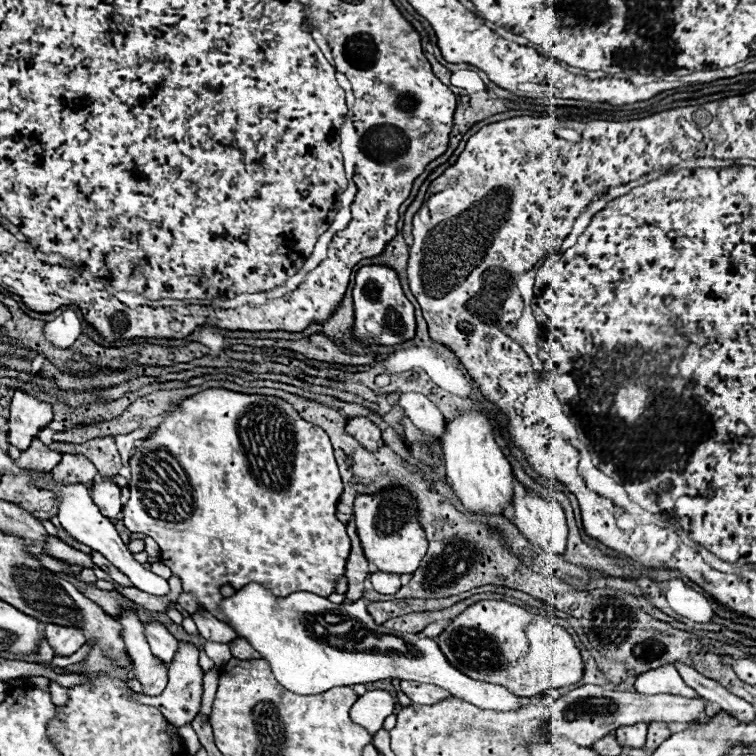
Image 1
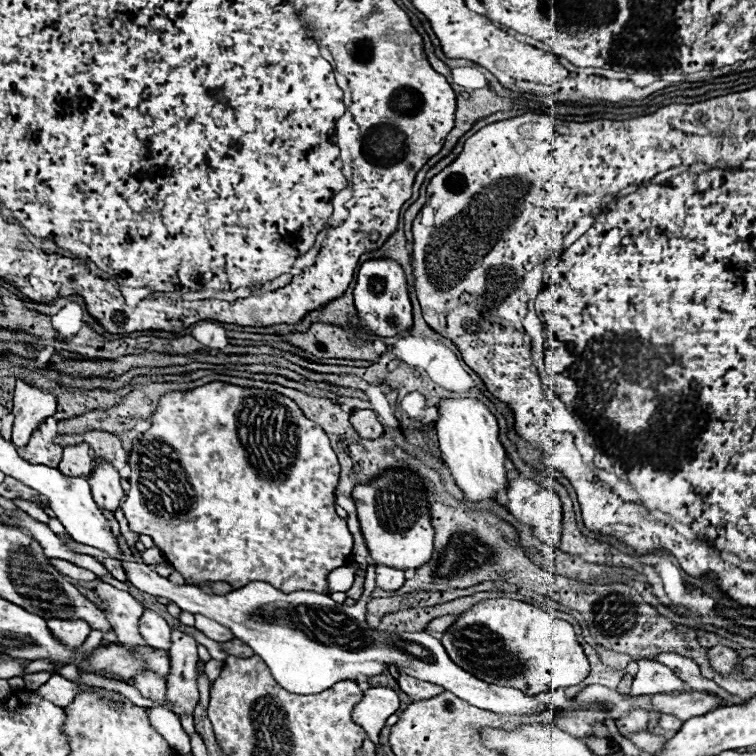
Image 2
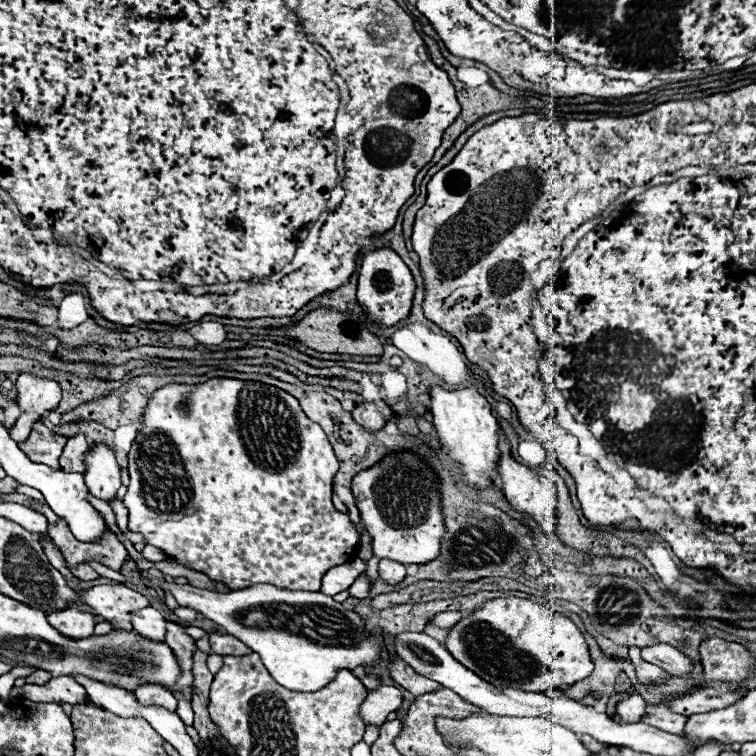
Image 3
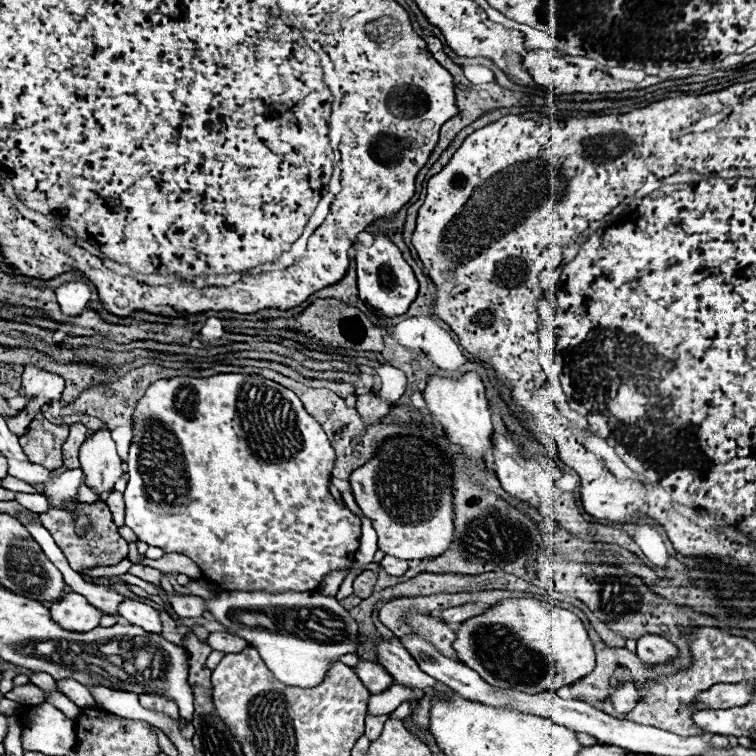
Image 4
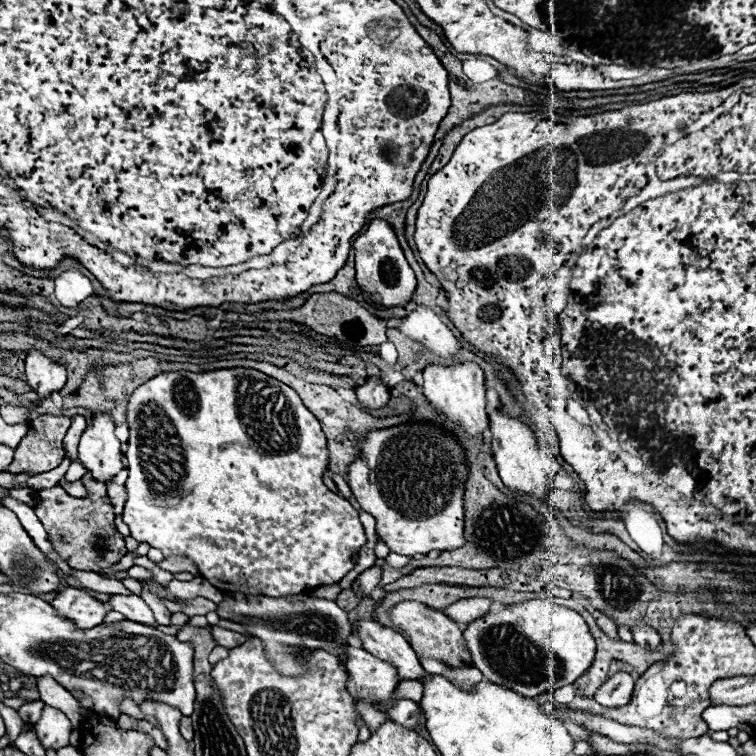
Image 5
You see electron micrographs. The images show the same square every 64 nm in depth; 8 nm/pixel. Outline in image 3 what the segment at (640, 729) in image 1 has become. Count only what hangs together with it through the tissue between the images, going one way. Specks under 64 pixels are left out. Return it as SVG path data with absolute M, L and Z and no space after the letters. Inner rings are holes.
M636 692L626 694L622 700L618 700L616 712L612 714L612 718L616 722L636 722L644 714L644 706L646 706L646 700L640 694Z

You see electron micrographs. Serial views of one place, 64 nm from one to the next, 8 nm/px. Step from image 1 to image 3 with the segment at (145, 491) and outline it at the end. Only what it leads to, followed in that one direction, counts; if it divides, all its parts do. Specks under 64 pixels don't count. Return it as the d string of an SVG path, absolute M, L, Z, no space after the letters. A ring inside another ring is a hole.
M210 378L202 384L164 384L150 396L146 404L142 428L134 438L128 458L130 484L126 496L122 498L128 508L128 528L132 532L140 532L146 538L146 544L160 548L166 556L182 560L196 572L204 572L210 580L226 584L230 590L248 588L248 584L274 584L286 590L320 590L322 576L330 568L356 558L356 548L360 542L356 526L348 514L338 512L332 504L332 482L334 472L338 470L334 450L322 428L302 412L298 400L276 386L236 378Z

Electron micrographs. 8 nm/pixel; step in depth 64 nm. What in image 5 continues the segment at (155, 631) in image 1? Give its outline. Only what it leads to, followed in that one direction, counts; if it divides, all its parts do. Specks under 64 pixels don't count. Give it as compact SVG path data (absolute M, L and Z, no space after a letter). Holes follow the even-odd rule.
M114 594L114 596L110 596L110 606L112 606L112 610L122 612L132 622L142 622L142 624L154 622L152 610L136 594Z

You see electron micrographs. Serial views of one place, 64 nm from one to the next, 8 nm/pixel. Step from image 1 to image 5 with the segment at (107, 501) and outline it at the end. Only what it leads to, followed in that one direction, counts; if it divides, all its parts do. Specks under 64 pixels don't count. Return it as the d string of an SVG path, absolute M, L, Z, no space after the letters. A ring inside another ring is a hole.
M98 412L88 422L78 448L78 458L88 472L100 482L108 482L120 472L120 440L114 434L116 426L110 414Z

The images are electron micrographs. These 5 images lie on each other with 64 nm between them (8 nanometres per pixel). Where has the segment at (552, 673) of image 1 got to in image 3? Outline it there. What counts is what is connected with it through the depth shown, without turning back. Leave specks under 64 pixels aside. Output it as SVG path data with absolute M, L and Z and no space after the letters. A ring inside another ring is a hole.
M496 598L476 608L470 616L462 618L452 626L446 648L464 664L468 670L476 672L482 680L490 684L504 684L504 688L520 688L524 692L546 692L550 688L562 688L576 684L592 674L594 662L580 628L562 612L552 612L544 604L524 600L524 598Z

